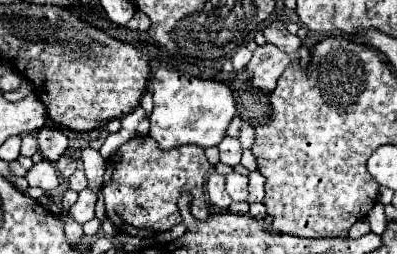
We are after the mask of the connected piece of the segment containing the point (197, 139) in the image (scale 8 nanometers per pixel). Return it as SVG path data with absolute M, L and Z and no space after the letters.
M157 71L151 79L153 87L153 111L149 115L151 127L149 135L157 141L157 145L165 151L181 147L181 145L199 145L211 147L219 145L225 137L227 125L235 115L233 93L225 83L197 79L179 71Z

